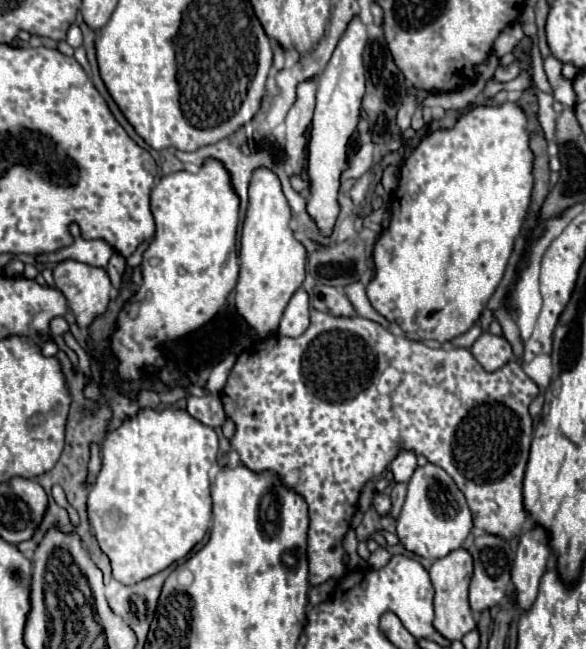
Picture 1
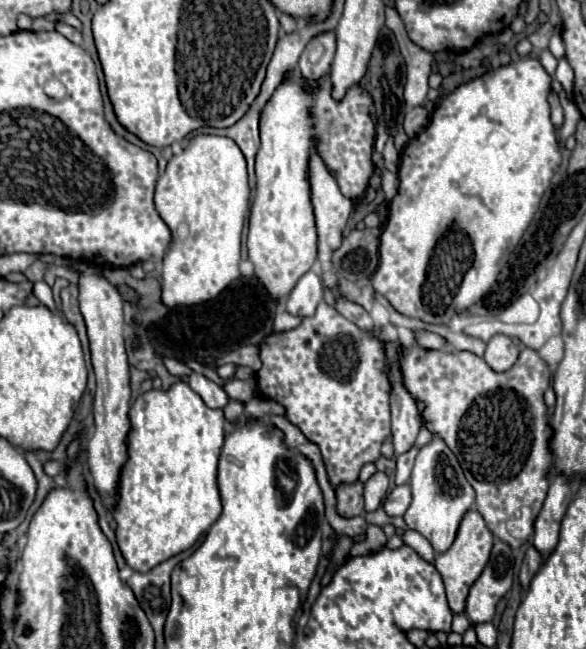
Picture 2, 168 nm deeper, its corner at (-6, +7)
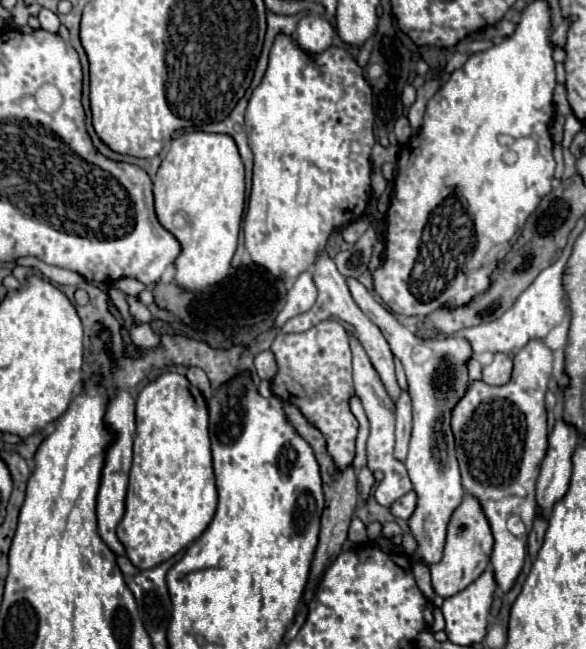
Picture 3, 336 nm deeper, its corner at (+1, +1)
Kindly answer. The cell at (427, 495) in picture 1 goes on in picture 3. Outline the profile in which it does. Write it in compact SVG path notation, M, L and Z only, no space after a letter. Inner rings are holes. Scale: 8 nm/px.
M350 278L348 286L360 310L382 330L394 356L402 362L408 376L408 394L412 398L414 408L414 430L404 466L418 496L416 510L408 518L408 526L418 542L418 554L428 564L436 564L442 558L450 516L464 498L460 470L454 454L454 436L450 430L450 412L454 404L464 396L468 384L466 360L472 356L470 344L462 338L452 336L416 338L416 334L406 330L388 310L384 310L358 280Z

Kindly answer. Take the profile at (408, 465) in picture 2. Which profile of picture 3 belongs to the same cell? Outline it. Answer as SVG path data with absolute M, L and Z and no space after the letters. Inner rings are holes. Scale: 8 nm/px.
M402 392L398 404L396 404L396 446L394 454L396 460L404 462L408 454L408 442L410 442L410 432L412 432L412 406L410 406L410 396Z

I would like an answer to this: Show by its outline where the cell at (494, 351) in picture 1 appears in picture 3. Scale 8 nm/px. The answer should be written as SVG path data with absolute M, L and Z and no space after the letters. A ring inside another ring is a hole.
M494 354L492 364L482 368L482 380L492 386L506 384L512 374L512 358L508 354Z

